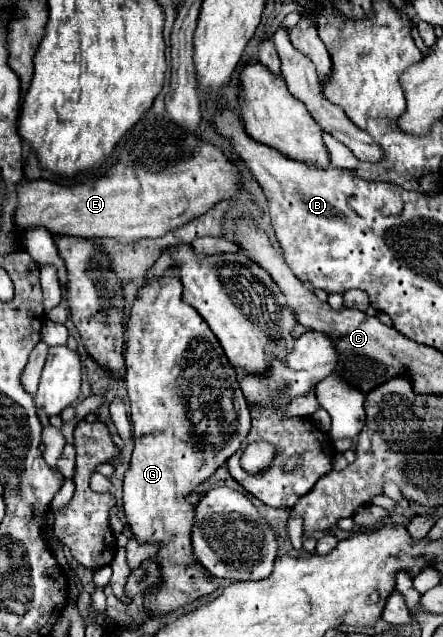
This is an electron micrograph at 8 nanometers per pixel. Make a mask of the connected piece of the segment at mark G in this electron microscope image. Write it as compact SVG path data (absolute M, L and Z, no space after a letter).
M167 269L157 281L147 281L137 293L131 317L127 323L125 347L125 383L131 401L131 423L135 449L131 467L123 483L123 511L133 535L139 541L159 541L163 547L157 553L163 583L159 591L145 595L145 607L151 615L165 615L185 603L191 603L217 589L213 577L195 561L191 551L191 525L193 505L185 503L185 495L193 493L199 483L209 479L243 443L251 429L249 405L239 389L237 369L225 357L217 337L211 333L203 317L181 299L181 281L177 269Z

